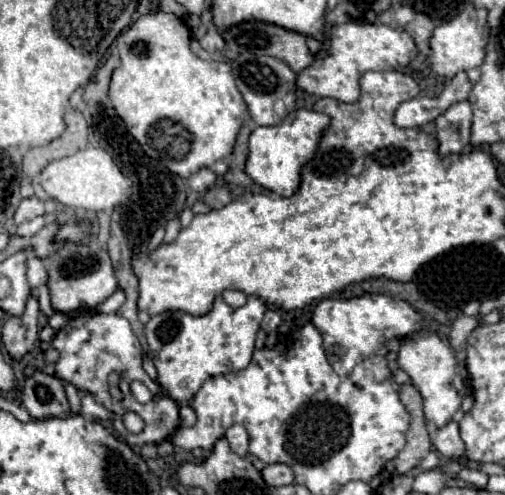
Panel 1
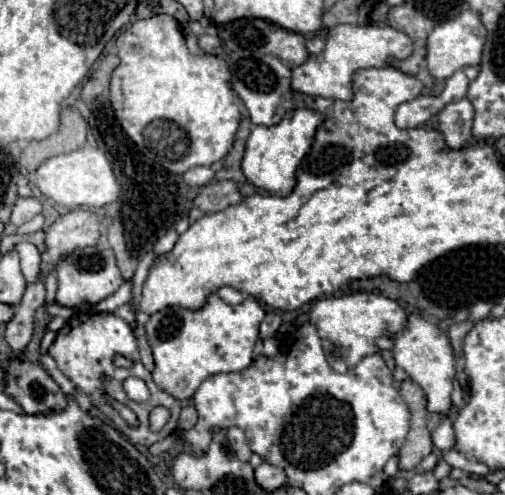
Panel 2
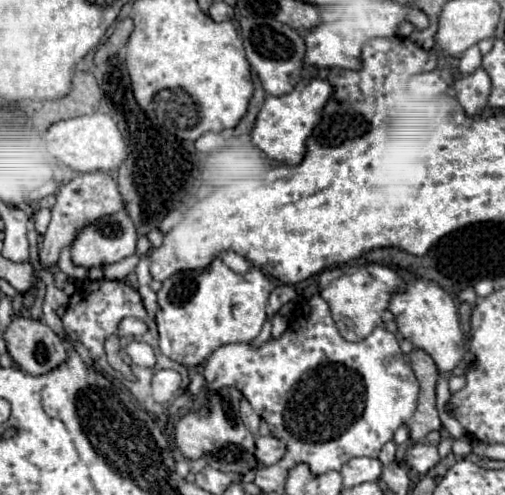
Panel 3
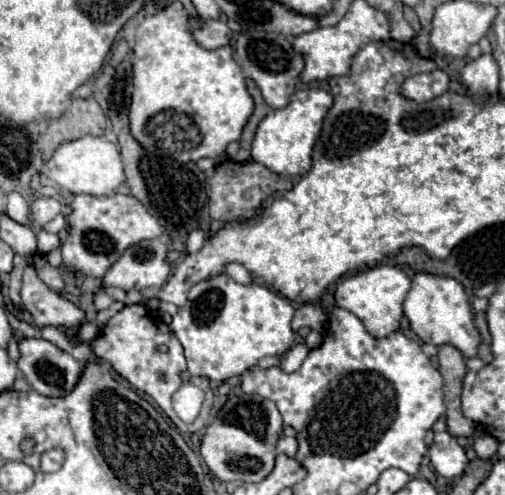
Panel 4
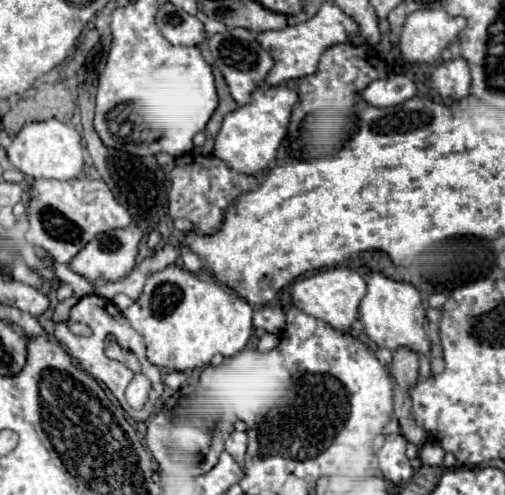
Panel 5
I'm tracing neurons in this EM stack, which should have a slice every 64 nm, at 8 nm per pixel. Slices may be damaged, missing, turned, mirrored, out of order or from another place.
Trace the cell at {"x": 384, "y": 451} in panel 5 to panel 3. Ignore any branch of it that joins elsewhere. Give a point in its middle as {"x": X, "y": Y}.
{"x": 421, "y": 457}

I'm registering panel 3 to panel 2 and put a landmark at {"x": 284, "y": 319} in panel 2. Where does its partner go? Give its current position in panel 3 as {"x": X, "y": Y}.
{"x": 295, "y": 290}

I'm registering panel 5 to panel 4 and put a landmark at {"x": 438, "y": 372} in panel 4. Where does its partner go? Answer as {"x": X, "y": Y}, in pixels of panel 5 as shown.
{"x": 392, "y": 378}

